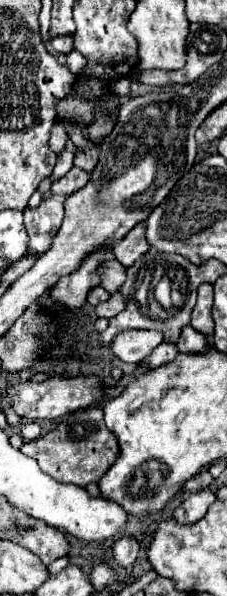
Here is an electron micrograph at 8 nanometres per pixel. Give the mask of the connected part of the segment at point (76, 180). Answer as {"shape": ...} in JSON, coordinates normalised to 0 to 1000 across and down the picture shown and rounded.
{"shape":[[[326,279],[273,302],[256,302],[256,305],[229,309],[229,326],[308,329],[317,322],[344,322],[361,312],[379,312],[388,302],[396,302],[396,292]]]}

